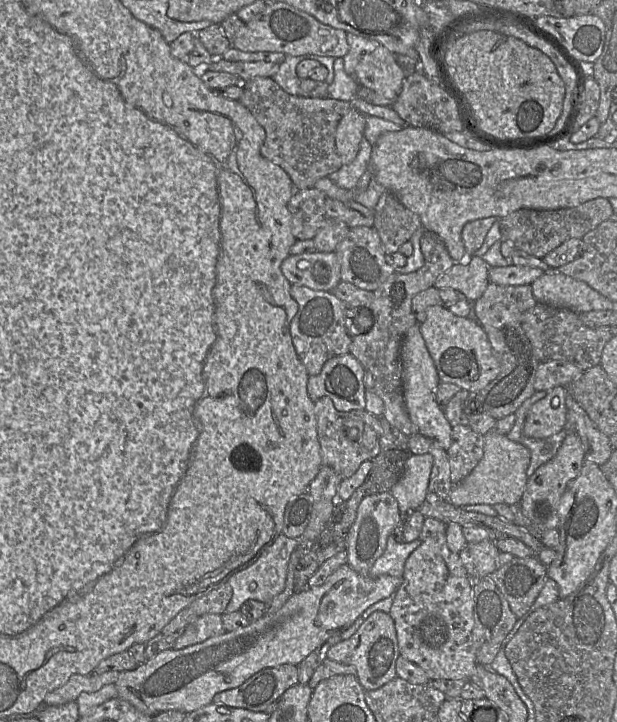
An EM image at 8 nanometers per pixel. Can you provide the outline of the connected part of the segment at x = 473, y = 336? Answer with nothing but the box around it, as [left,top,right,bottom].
[420,306,499,393]

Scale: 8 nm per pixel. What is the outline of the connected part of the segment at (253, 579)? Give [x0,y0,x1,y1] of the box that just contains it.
[224,534,298,613]

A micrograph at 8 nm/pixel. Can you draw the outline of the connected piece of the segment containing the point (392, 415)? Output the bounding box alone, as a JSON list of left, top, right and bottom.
[349,231,455,437]

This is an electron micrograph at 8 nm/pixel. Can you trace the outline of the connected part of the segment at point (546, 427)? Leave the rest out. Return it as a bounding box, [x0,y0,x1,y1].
[523,386,567,439]

